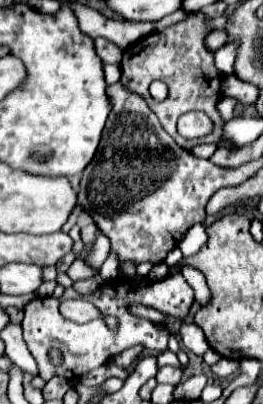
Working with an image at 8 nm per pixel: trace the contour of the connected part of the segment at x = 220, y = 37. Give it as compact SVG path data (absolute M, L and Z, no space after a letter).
M224 29L211 31L205 38L205 45L211 51L215 51L225 45L227 40L226 31Z

